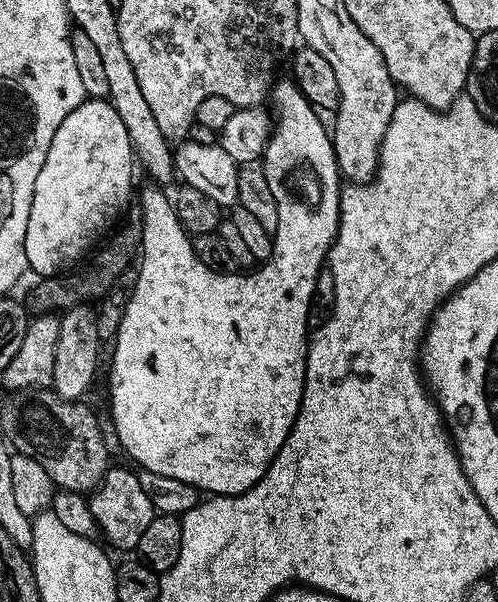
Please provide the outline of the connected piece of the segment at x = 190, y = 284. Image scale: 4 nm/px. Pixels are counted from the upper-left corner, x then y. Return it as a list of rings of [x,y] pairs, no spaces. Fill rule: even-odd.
[[[280,79],[269,93],[270,103],[279,107],[279,118],[273,124],[271,137],[264,146],[261,167],[269,182],[269,190],[273,190],[273,198],[277,198],[277,214],[279,228],[273,234],[271,257],[258,265],[256,272],[248,276],[239,276],[238,271],[214,272],[197,258],[191,245],[192,237],[180,225],[173,211],[173,200],[167,196],[162,187],[150,186],[139,196],[138,207],[141,209],[143,222],[143,242],[141,255],[137,260],[139,277],[135,283],[133,294],[129,298],[129,306],[125,306],[125,318],[121,318],[119,332],[113,341],[115,353],[111,356],[111,420],[115,423],[115,436],[119,444],[136,460],[138,467],[165,478],[175,478],[180,482],[192,484],[203,494],[216,496],[239,496],[248,492],[256,482],[269,470],[273,458],[281,450],[289,430],[299,413],[303,387],[305,386],[305,366],[307,365],[307,346],[309,343],[309,327],[307,315],[311,312],[311,299],[315,296],[315,287],[319,284],[319,275],[324,275],[325,265],[331,254],[331,243],[339,229],[339,193],[341,191],[341,173],[337,166],[337,158],[331,141],[332,133],[323,125],[318,111],[308,104],[305,94],[295,84],[294,79]]]

